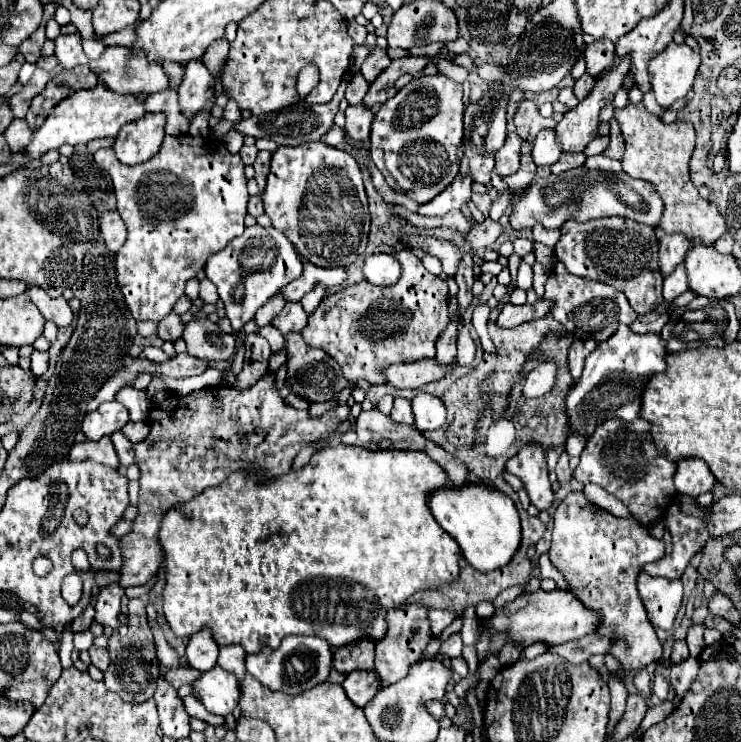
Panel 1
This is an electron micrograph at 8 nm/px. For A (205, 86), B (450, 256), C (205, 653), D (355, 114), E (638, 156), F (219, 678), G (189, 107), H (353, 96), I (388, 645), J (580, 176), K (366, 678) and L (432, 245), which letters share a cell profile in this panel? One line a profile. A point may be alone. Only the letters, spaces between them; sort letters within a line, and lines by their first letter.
A G
B L
C
D
E
F
H
I
J
K

